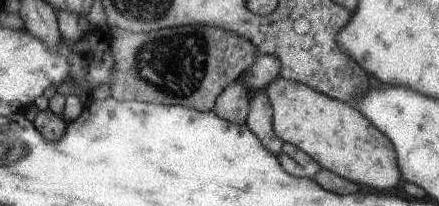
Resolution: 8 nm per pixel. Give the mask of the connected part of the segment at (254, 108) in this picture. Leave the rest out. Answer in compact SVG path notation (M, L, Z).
M264 90L251 92L248 117L244 124L262 144L262 147L276 157L283 141L278 139L274 133L271 113L271 105L268 97L264 95Z

